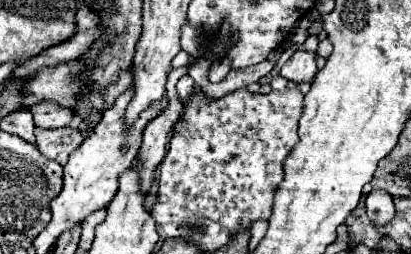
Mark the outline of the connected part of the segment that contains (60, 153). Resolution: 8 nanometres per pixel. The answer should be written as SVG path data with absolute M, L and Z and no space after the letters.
M36 127L34 135L36 135L38 151L48 159L58 161L60 165L66 165L70 153L84 141L82 133L72 127L64 127L64 129L38 129Z

